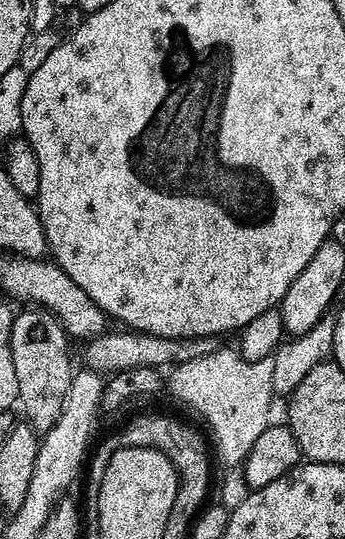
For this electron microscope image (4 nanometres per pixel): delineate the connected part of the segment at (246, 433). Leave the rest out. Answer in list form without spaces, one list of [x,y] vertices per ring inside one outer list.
[[[219,349],[204,357],[196,357],[196,361],[177,364],[169,375],[168,391],[192,410],[199,411],[203,421],[210,426],[215,443],[212,451],[217,462],[219,459],[226,469],[237,468],[252,445],[256,445],[256,437],[260,437],[272,423],[270,402],[276,399],[273,358],[248,361],[237,350]]]

